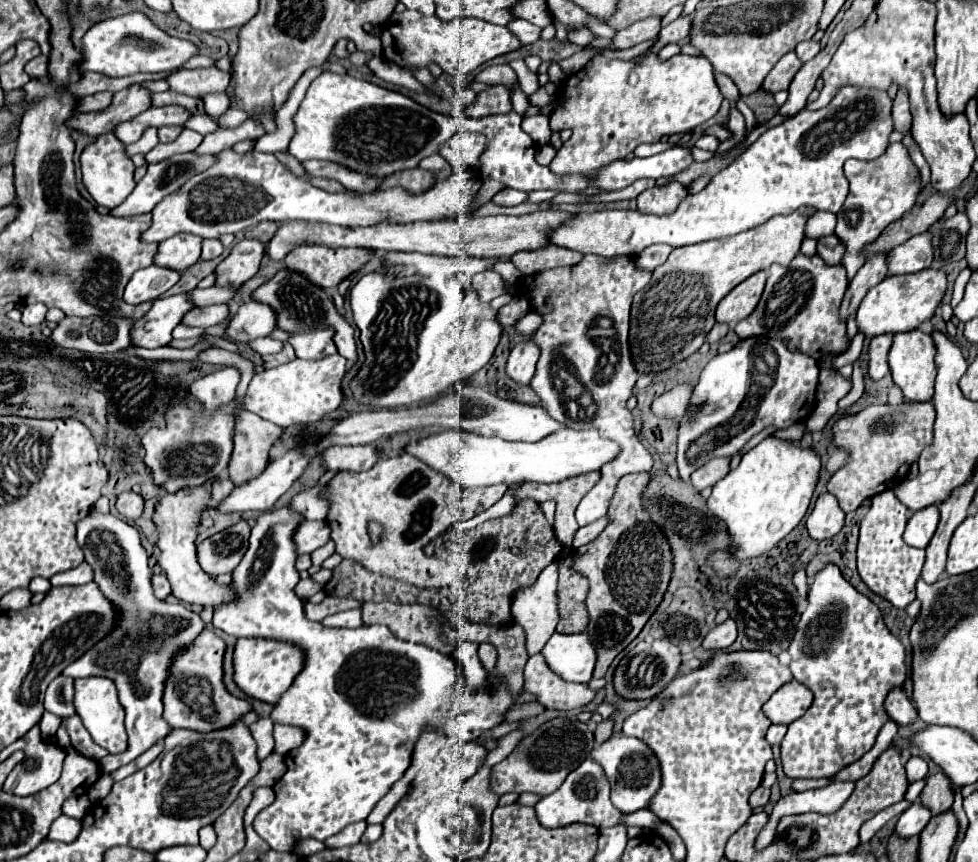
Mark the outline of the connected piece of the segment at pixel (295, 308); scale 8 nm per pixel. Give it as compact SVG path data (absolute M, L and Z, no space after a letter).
M279 271L273 279L269 279L267 283L263 283L255 293L253 299L271 305L273 309L277 309L277 325L279 329L291 331L291 333L301 333L301 331L309 331L309 329L323 329L325 325L333 325L337 329L335 333L335 345L339 349L339 355L343 355L347 361L357 361L357 345L353 339L353 331L351 325L337 313L333 301L329 299L329 295L319 289L317 285L303 281L305 277L301 277L299 273L289 273L289 271Z

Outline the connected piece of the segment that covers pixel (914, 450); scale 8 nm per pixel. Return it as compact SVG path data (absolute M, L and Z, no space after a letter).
M901 403L899 407L871 405L857 415L839 417L833 425L833 443L851 453L851 463L831 477L827 491L833 493L841 509L849 513L865 499L895 489L907 477L911 463L915 463L929 441L933 441L933 423L935 407L931 403Z

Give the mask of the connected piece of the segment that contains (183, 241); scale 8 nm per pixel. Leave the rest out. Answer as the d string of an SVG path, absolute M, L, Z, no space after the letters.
M177 233L175 237L161 241L155 265L165 265L177 271L189 269L193 263L197 263L201 255L201 241L203 239L193 233Z

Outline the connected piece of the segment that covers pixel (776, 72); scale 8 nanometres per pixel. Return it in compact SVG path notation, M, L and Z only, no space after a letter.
M787 53L785 57L781 57L781 61L769 71L769 75L765 77L761 89L767 93L777 93L783 89L789 89L795 73L801 69L801 61L795 53Z

